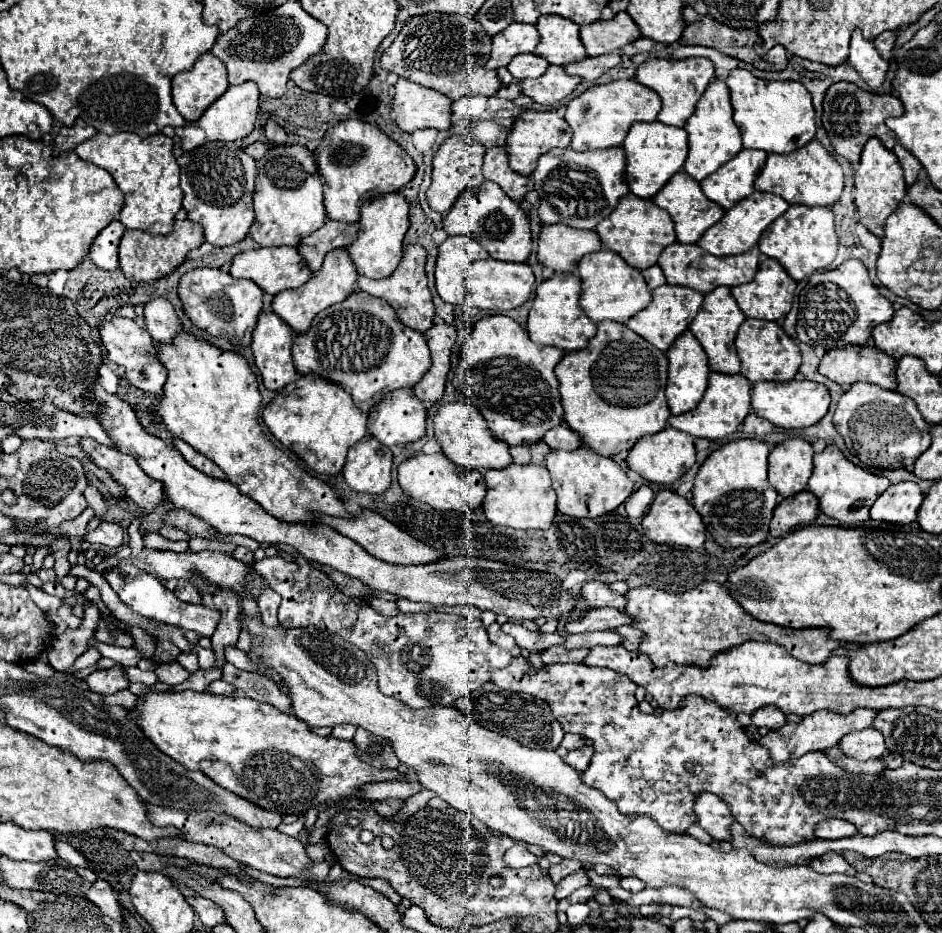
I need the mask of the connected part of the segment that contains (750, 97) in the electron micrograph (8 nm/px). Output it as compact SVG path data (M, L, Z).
M733 69L725 83L731 89L733 121L743 135L743 147L783 155L805 147L815 137L815 111L811 105L811 93L803 83L765 81L745 69Z

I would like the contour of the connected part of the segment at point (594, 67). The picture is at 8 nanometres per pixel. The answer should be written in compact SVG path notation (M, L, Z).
M613 51L613 53L601 55L601 57L587 57L579 63L569 63L565 67L565 73L567 75L577 75L587 83L595 83L603 73L607 73L611 67L619 65L619 61L621 61L619 51Z

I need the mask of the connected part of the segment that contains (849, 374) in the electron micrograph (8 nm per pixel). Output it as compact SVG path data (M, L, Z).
M839 347L823 355L819 373L839 385L857 381L875 383L883 389L897 387L897 361L877 347Z

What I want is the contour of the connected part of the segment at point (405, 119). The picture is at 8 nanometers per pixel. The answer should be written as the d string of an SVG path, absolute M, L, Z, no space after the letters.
M403 77L395 85L393 111L397 127L407 133L425 127L439 131L451 127L451 99Z

